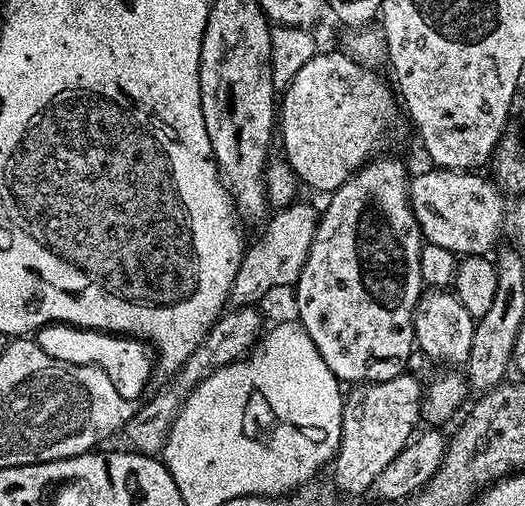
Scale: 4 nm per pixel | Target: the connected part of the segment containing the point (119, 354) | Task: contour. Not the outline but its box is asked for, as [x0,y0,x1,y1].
[35,321,153,402]

